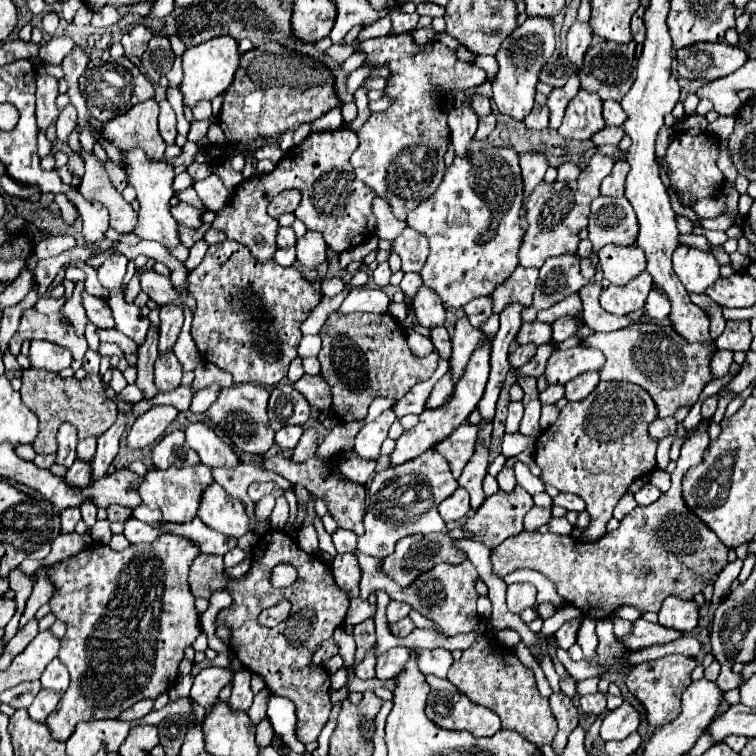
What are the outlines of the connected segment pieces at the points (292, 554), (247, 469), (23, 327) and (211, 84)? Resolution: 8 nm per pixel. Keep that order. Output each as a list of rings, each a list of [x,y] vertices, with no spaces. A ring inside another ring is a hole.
[[[268,530],[252,548],[250,572],[244,580],[230,582],[228,592],[232,594],[232,606],[218,612],[216,624],[226,624],[232,630],[230,650],[254,674],[260,674],[266,688],[274,696],[282,696],[296,706],[296,738],[302,744],[316,742],[320,730],[330,716],[330,676],[322,666],[312,662],[312,654],[318,646],[328,640],[338,626],[344,624],[346,610],[350,606],[348,596],[340,590],[332,578],[332,570],[318,556],[306,554],[298,548],[296,540],[286,532]],[[276,564],[290,564],[296,568],[298,578],[290,588],[290,618],[278,624],[278,630],[270,630],[258,624],[258,614],[262,612],[262,598],[274,594],[270,584],[270,574]]]
[[[240,462],[234,468],[212,468],[212,478],[216,482],[220,482],[220,486],[224,486],[224,490],[228,490],[232,496],[240,498],[246,508],[248,508],[248,516],[250,516],[250,530],[256,530],[256,518],[254,518],[254,502],[248,502],[248,494],[246,488],[252,482],[264,482],[264,480],[276,480],[278,474],[268,474],[266,470],[260,470],[254,464],[244,464]]]
[[[28,308],[22,312],[20,326],[10,340],[12,356],[20,354],[20,346],[24,340],[38,340],[38,338],[68,348],[74,354],[74,360],[82,360],[88,346],[86,338],[78,336],[72,324],[66,322],[60,314],[46,316],[46,314],[36,312],[34,308]]]
[[[214,38],[200,46],[192,46],[182,54],[182,70],[184,78],[180,82],[180,92],[184,96],[184,106],[194,108],[200,100],[212,100],[218,94],[224,94],[224,90],[232,84],[234,72],[238,70],[240,52],[234,38]]]

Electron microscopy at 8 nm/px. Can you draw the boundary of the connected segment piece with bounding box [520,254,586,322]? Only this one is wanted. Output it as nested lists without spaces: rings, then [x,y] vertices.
[[[564,254],[562,258],[548,258],[540,268],[534,300],[530,306],[522,310],[522,320],[532,322],[540,310],[546,310],[566,298],[568,294],[580,290],[584,286],[584,278],[580,274],[578,256]]]

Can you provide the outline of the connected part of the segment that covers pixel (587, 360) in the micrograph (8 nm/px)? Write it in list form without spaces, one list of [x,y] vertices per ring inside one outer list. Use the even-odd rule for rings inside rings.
[[[580,344],[568,350],[552,352],[544,374],[548,378],[548,384],[566,384],[568,380],[588,370],[600,372],[602,366],[604,366],[604,354],[600,354],[600,350],[596,348]]]

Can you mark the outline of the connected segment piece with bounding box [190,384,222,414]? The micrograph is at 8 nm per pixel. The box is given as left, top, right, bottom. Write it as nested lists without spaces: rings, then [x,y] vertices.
[[[212,384],[212,386],[204,388],[204,390],[198,390],[198,392],[196,392],[196,396],[194,396],[194,400],[192,400],[190,412],[198,412],[198,414],[206,412],[206,410],[210,408],[210,404],[218,398],[220,390],[222,390],[222,386],[220,386],[220,384]]]

